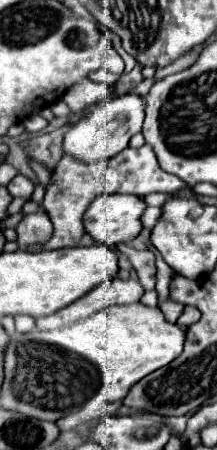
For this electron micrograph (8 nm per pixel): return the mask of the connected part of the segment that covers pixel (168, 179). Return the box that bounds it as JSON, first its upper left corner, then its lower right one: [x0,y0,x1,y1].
[30,144,186,252]

